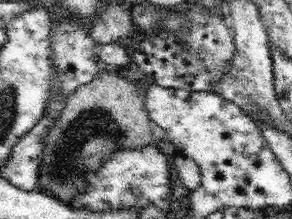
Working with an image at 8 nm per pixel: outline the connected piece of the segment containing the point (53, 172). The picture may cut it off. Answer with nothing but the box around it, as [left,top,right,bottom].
[39,67,154,203]

